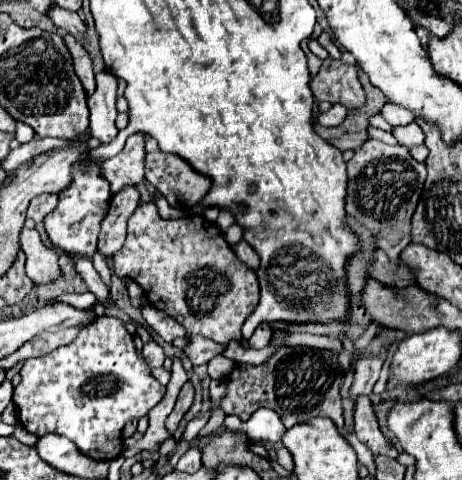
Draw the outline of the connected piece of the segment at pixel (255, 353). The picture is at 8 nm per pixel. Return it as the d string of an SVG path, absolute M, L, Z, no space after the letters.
M233 340L227 344L227 350L225 350L225 356L229 356L231 360L235 362L245 362L245 364L261 364L265 358L273 356L275 348L273 346L267 346L263 350L251 350L247 348L245 344Z

